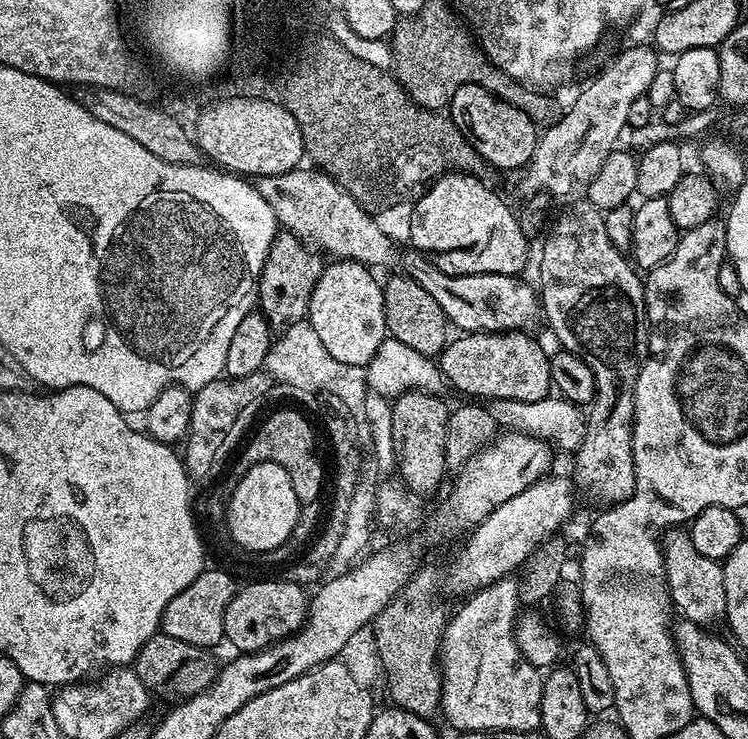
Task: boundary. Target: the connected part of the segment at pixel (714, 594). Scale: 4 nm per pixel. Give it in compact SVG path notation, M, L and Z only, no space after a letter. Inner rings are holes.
M673 526L663 533L665 579L668 591L672 595L675 609L685 619L701 626L716 626L726 617L726 582L724 570L719 560L706 558L694 546L691 531L680 526Z

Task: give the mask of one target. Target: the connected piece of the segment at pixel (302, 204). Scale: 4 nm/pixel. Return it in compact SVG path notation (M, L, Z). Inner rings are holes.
M301 166L278 175L262 175L253 179L258 194L266 198L270 208L274 211L277 223L285 230L295 234L304 243L305 247L313 251L330 253L335 259L356 260L360 264L367 264L371 268L390 266L395 260L397 263L398 252L391 238L382 230L381 226L371 213L365 211L359 202L332 176L326 175L317 168L306 169Z

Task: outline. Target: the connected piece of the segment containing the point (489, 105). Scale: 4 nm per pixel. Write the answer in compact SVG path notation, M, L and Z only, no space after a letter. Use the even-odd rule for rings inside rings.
M467 84L454 90L450 105L450 119L462 130L474 150L484 159L485 165L496 168L523 169L532 159L538 139L538 125L522 110L499 100L494 94L482 90L482 86Z

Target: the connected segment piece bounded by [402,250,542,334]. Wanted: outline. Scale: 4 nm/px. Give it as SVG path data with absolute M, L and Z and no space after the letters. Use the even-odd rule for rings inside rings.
M408 250L405 256L403 253L402 264L403 260L403 271L411 280L418 282L418 286L422 286L426 290L426 294L430 294L430 298L434 298L434 302L438 302L438 306L442 306L449 325L453 329L461 328L459 330L461 333L532 330L536 323L541 323L540 293L533 285L531 288L520 276L503 276L489 272L486 274L451 276L442 270L438 270L438 266L434 266L434 262L425 253L415 250Z

